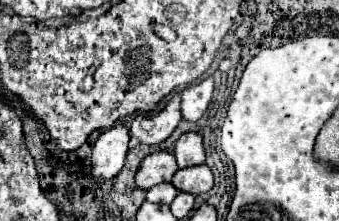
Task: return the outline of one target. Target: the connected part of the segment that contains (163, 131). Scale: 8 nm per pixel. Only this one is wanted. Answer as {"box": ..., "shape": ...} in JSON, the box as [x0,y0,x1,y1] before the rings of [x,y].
{"box":[130,94,182,146],"shape":[[[174,94],[156,116],[148,116],[146,112],[136,114],[136,118],[130,126],[130,136],[136,136],[140,142],[144,142],[148,146],[160,144],[174,132],[174,128],[178,126],[180,120],[182,120],[180,94]]]}

